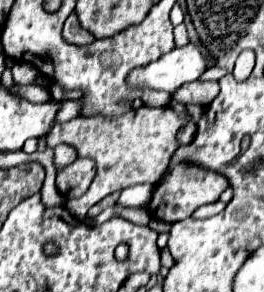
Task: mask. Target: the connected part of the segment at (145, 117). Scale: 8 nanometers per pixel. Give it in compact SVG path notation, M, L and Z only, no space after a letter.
M168 106L162 108L136 108L120 118L74 118L58 124L48 132L48 146L68 144L76 148L78 158L92 158L96 162L96 178L88 192L78 200L66 200L66 208L78 220L86 218L88 208L100 202L104 196L124 190L134 184L156 184L166 172L172 152L178 148L176 132L184 124L184 118L172 112Z

